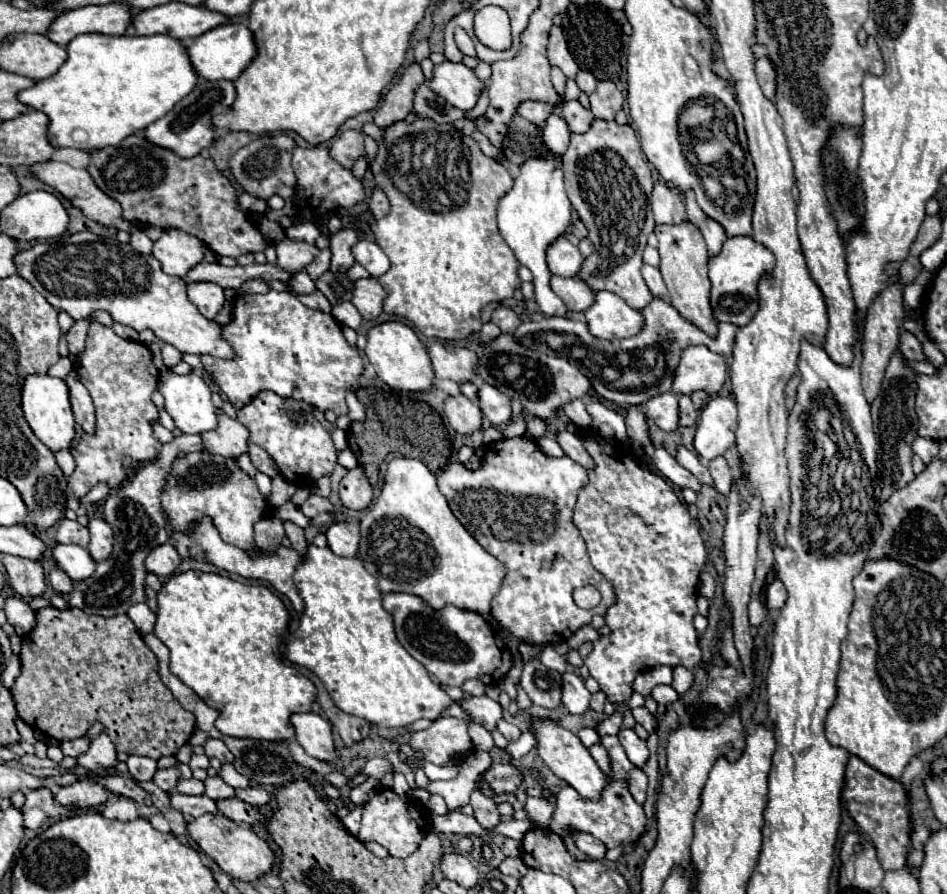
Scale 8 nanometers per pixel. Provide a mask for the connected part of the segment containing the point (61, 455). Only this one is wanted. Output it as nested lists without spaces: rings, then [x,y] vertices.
[[[59,450],[59,452],[55,454],[55,458],[57,458],[57,464],[61,466],[61,470],[63,470],[67,476],[71,476],[71,472],[75,470],[75,458],[71,456],[71,452],[69,452],[69,450]]]

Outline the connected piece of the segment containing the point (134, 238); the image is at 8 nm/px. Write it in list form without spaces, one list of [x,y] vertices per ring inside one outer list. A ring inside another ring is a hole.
[[[135,230],[135,232],[131,232],[131,246],[137,250],[137,252],[141,252],[141,254],[151,254],[151,248],[153,248],[153,242],[145,236],[145,232],[143,230]]]

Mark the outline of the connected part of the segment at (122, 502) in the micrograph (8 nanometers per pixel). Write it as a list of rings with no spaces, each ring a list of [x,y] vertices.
[[[195,434],[177,436],[173,442],[163,446],[163,450],[155,462],[143,464],[125,486],[113,490],[111,496],[107,496],[107,504],[103,508],[105,520],[113,524],[115,536],[119,536],[119,542],[115,542],[115,550],[113,550],[111,558],[97,564],[97,570],[93,576],[75,584],[75,588],[67,596],[69,606],[81,608],[87,614],[115,616],[115,614],[127,614],[127,610],[133,604],[147,600],[147,596],[145,596],[147,552],[151,552],[151,548],[157,548],[159,544],[165,544],[169,540],[167,520],[165,520],[165,516],[161,512],[161,504],[159,504],[161,488],[165,484],[167,472],[171,468],[171,462],[175,460],[177,452],[187,454],[187,452],[195,452],[195,450],[203,450],[201,436],[195,436]]]

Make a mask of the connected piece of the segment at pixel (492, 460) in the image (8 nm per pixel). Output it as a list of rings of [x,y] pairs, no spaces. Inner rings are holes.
[[[525,436],[501,438],[487,444],[481,466],[473,472],[467,470],[461,462],[455,462],[439,474],[439,490],[447,498],[451,512],[485,550],[489,550],[507,566],[507,576],[493,600],[491,614],[503,628],[507,628],[525,644],[567,642],[579,628],[591,624],[593,616],[605,616],[607,608],[615,604],[615,590],[611,580],[607,580],[601,572],[595,572],[585,540],[579,536],[579,530],[573,524],[577,494],[579,488],[587,484],[587,480],[587,470],[581,464],[575,464],[569,456],[549,458],[541,452],[535,440],[527,440]],[[587,584],[601,592],[601,604],[591,610],[581,610],[573,602],[573,590]]]

